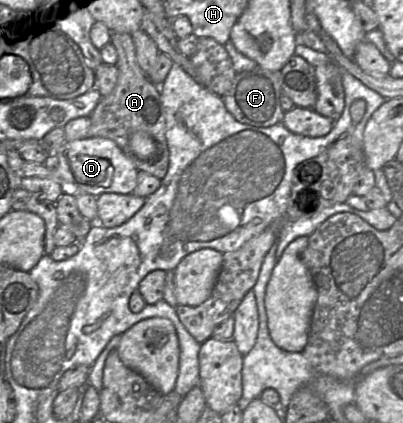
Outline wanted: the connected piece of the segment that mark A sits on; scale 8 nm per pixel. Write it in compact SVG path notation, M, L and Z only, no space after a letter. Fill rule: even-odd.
M112 32L111 43L117 50L118 79L113 91L101 98L91 113L90 137L103 137L113 140L139 171L144 171L162 180L169 168L169 149L166 139L166 113L161 99L160 85L150 81L138 64L135 45L130 33ZM137 131L150 134L157 144L156 155L150 160L139 159L131 150L130 137Z

